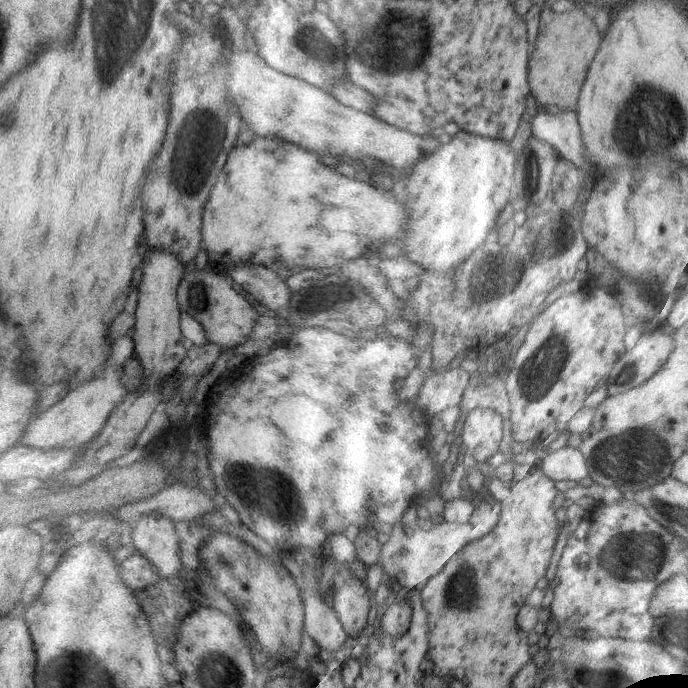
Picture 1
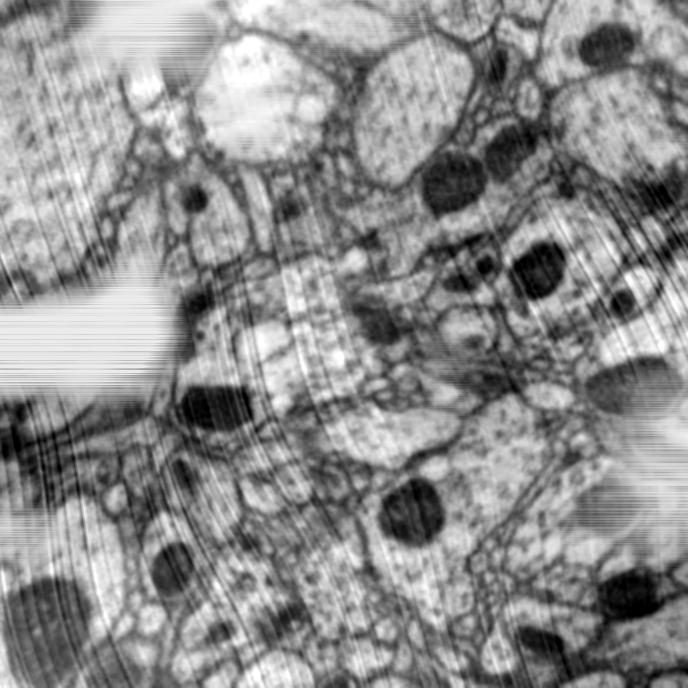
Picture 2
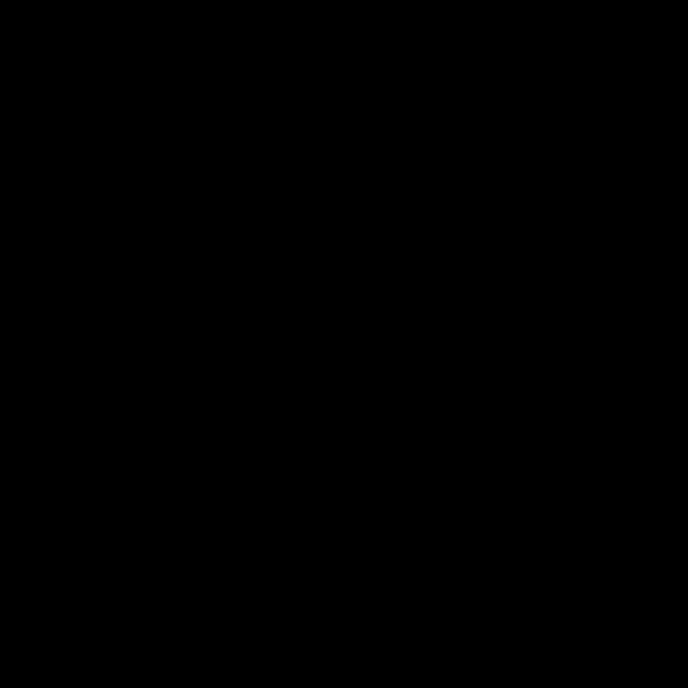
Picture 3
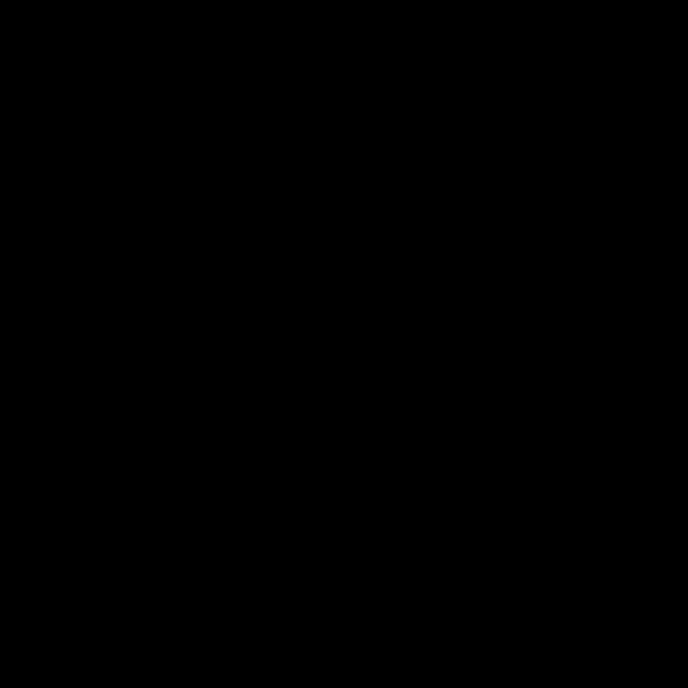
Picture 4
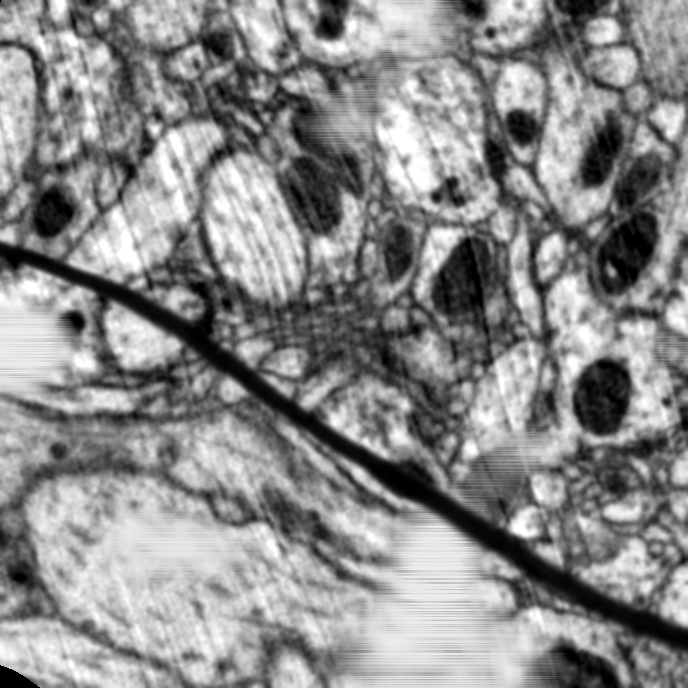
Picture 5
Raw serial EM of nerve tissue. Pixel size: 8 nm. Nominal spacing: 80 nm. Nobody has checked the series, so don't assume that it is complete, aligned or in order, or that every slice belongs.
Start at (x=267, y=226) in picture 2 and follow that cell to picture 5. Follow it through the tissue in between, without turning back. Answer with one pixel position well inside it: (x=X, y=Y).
(x=293, y=361)

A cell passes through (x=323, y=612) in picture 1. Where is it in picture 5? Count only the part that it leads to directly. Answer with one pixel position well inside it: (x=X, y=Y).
(x=528, y=520)

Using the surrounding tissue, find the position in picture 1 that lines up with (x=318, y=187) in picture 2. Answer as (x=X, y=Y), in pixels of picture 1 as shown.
(x=349, y=281)

